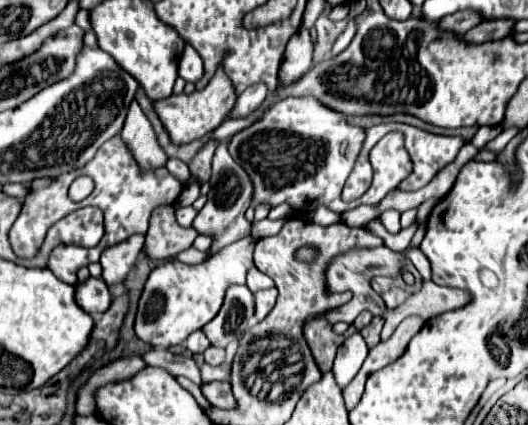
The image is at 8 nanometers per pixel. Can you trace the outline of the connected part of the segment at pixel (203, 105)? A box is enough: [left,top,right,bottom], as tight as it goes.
[155,66,237,145]

